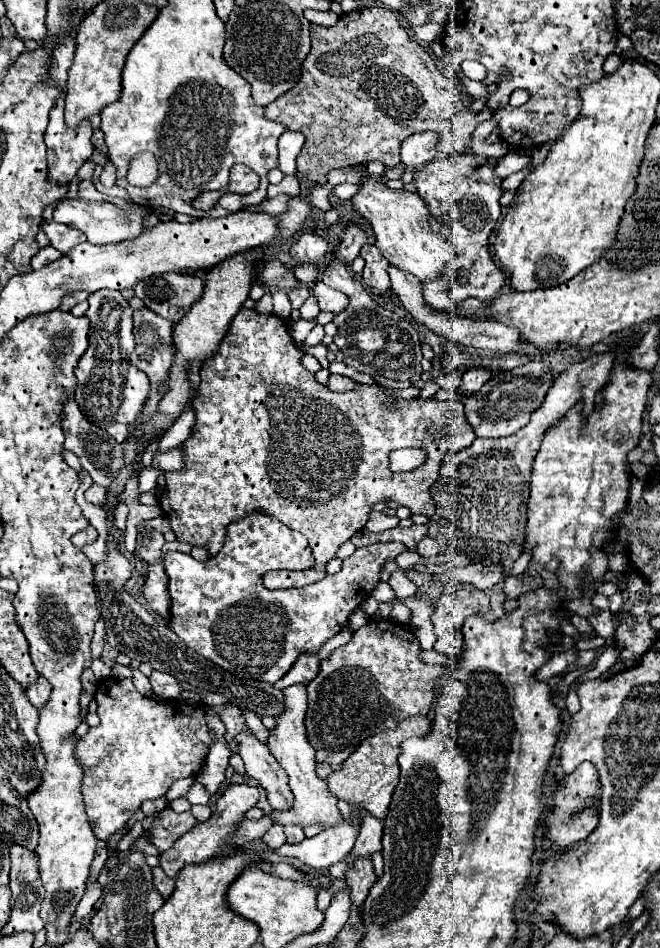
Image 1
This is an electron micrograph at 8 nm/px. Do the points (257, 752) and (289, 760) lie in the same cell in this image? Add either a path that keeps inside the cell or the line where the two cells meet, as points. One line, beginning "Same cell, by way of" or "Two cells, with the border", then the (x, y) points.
Two cells, with the border (267, 744), (272, 756), (276, 758), (278, 764), (286, 771), (290, 788), (294, 793), (294, 803), (291, 809), (286, 811), (273, 809)

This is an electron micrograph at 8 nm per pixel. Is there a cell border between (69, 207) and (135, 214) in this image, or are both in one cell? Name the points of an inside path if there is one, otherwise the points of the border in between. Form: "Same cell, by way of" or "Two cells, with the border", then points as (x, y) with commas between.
Same cell, by way of (69, 208), (95, 225)

